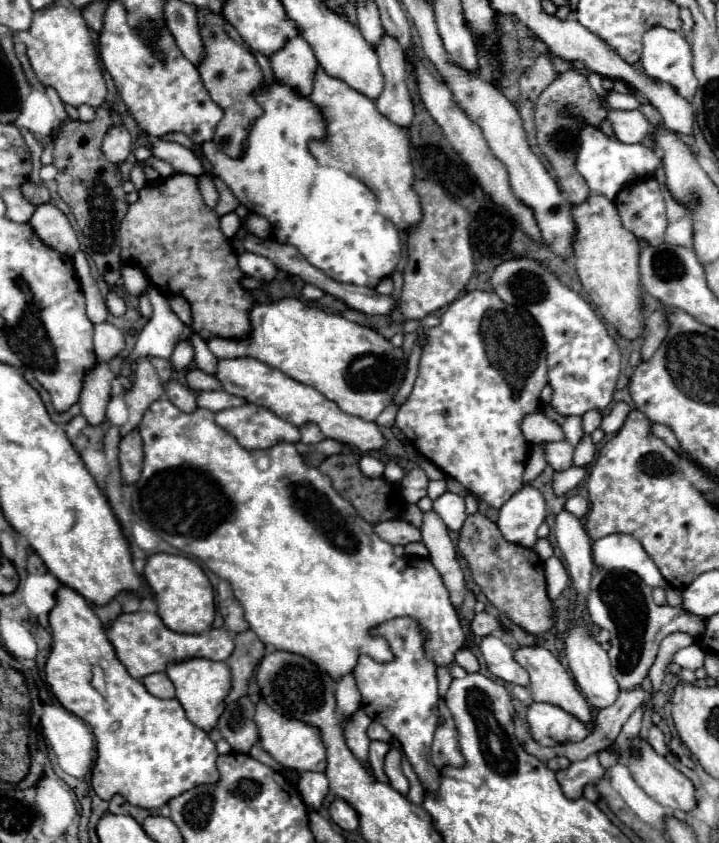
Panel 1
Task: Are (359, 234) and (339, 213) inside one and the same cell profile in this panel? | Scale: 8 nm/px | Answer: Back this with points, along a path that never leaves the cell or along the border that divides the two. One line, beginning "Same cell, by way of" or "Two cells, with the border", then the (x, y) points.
Same cell, by way of (353, 234)

